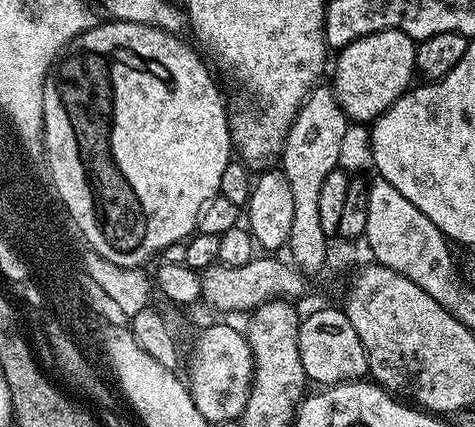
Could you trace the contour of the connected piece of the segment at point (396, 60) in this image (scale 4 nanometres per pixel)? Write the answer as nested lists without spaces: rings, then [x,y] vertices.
[[[397,28],[358,38],[354,42],[350,42],[345,48],[339,49],[337,56],[340,56],[336,60],[336,80],[340,83],[338,99],[344,107],[344,111],[353,121],[371,122],[375,120],[399,96],[403,96],[413,83],[412,76],[414,77],[416,72],[416,44],[405,32],[399,32]]]

